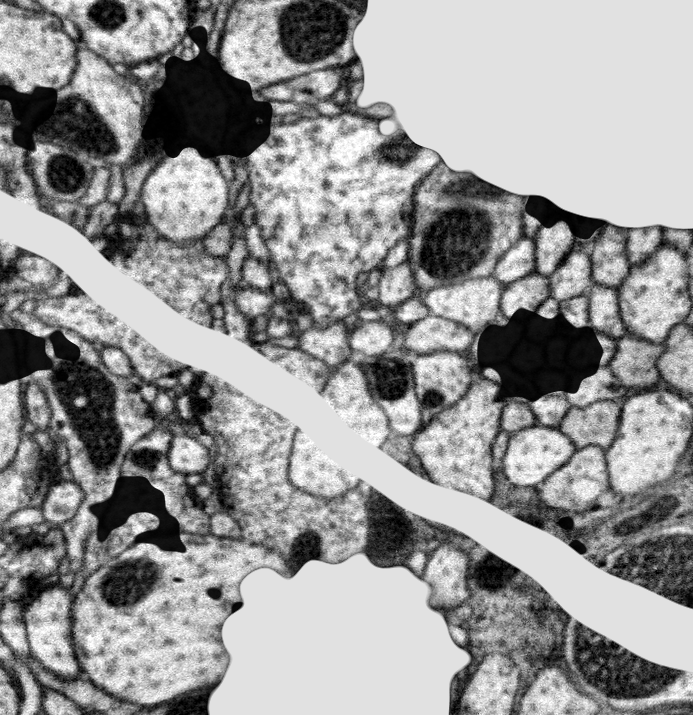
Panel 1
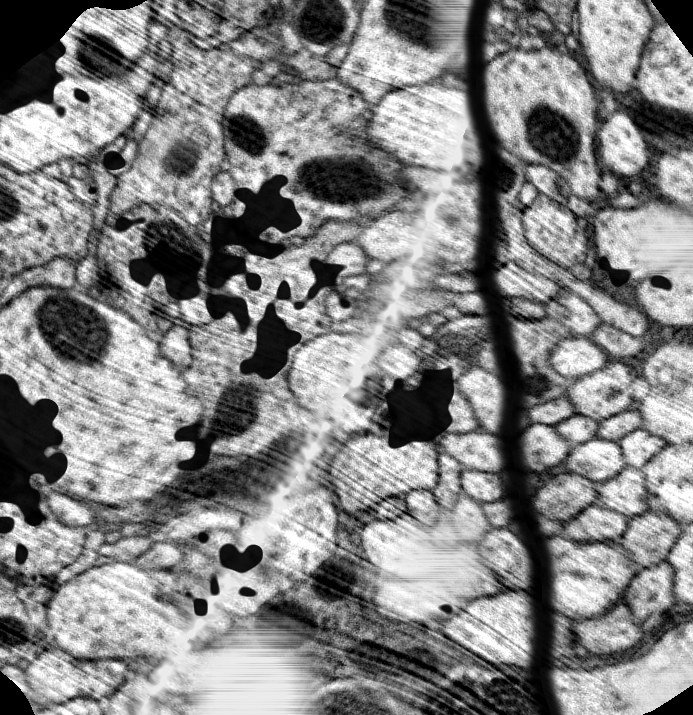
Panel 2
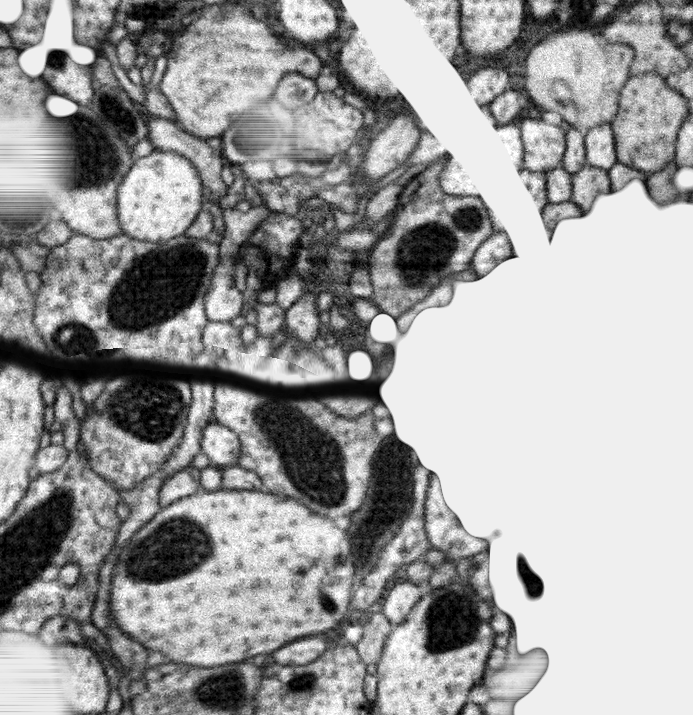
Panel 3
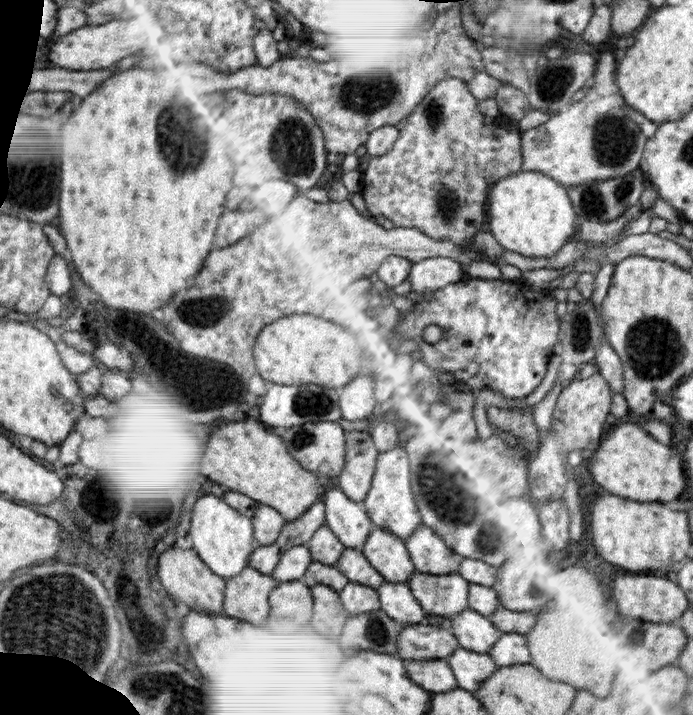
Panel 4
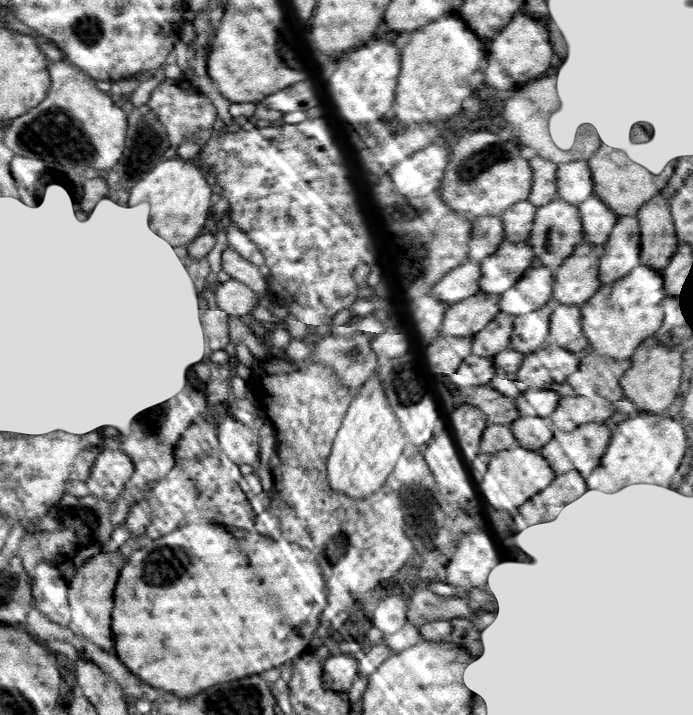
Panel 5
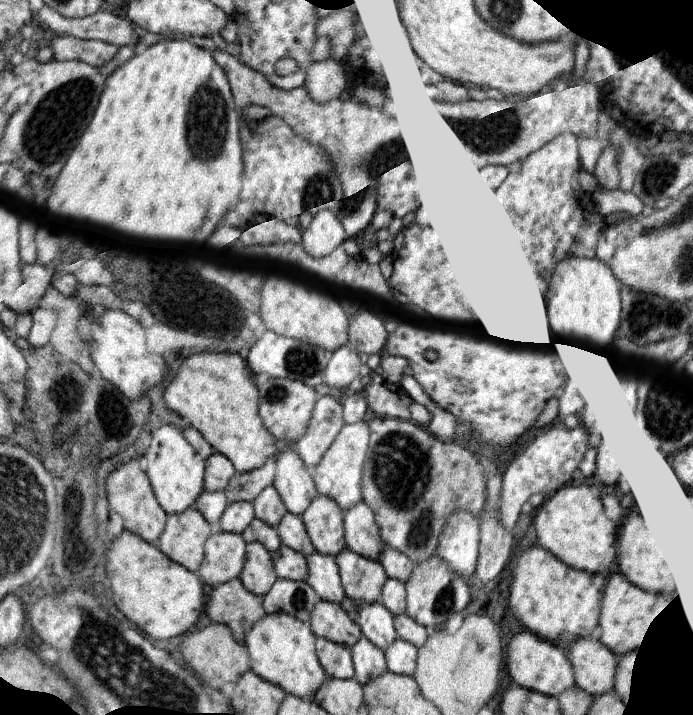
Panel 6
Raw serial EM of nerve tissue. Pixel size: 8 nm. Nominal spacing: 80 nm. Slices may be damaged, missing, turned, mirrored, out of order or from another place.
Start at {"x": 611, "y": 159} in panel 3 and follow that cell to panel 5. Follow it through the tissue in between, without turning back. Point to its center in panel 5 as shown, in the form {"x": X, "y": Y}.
{"x": 575, "y": 183}

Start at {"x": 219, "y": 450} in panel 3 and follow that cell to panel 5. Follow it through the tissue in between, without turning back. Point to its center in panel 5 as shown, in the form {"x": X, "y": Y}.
{"x": 240, "y": 445}

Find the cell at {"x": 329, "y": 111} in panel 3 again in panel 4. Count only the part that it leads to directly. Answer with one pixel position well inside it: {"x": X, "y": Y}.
{"x": 579, "y": 415}

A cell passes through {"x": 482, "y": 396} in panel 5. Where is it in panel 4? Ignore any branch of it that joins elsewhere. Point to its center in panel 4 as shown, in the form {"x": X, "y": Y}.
{"x": 297, "y": 533}

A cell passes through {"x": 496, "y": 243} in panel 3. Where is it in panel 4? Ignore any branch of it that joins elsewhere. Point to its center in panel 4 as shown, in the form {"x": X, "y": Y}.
{"x": 430, "y": 557}

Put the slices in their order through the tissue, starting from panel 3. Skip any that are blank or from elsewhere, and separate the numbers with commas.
3, 2, 4, 6, 1, 5

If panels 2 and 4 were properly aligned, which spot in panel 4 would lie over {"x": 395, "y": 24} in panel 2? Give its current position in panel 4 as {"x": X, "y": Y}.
{"x": 588, "y": 128}

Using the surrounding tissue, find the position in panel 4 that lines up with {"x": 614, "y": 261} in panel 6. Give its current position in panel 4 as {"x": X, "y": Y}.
{"x": 541, "y": 163}

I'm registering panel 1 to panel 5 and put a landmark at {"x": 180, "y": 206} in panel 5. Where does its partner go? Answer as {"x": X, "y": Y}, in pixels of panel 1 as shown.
{"x": 193, "y": 206}

